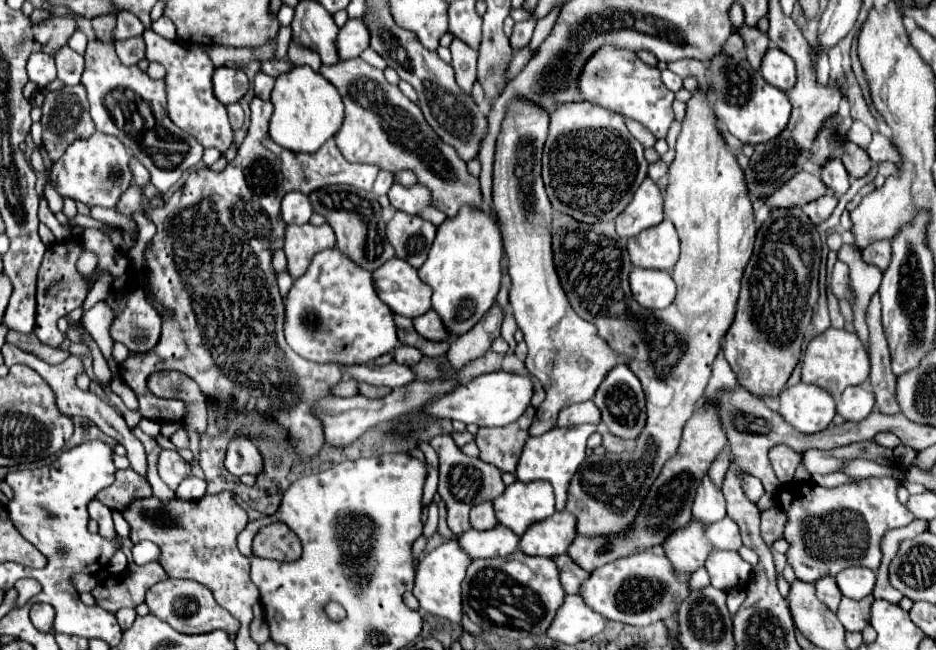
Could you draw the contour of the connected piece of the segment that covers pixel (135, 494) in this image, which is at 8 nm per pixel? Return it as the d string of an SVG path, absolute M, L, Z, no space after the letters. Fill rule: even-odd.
M126 469L126 471L118 471L116 481L104 491L100 491L96 499L110 509L122 511L124 507L128 507L130 501L150 497L150 495L152 495L150 483L144 477L140 477L136 471Z

